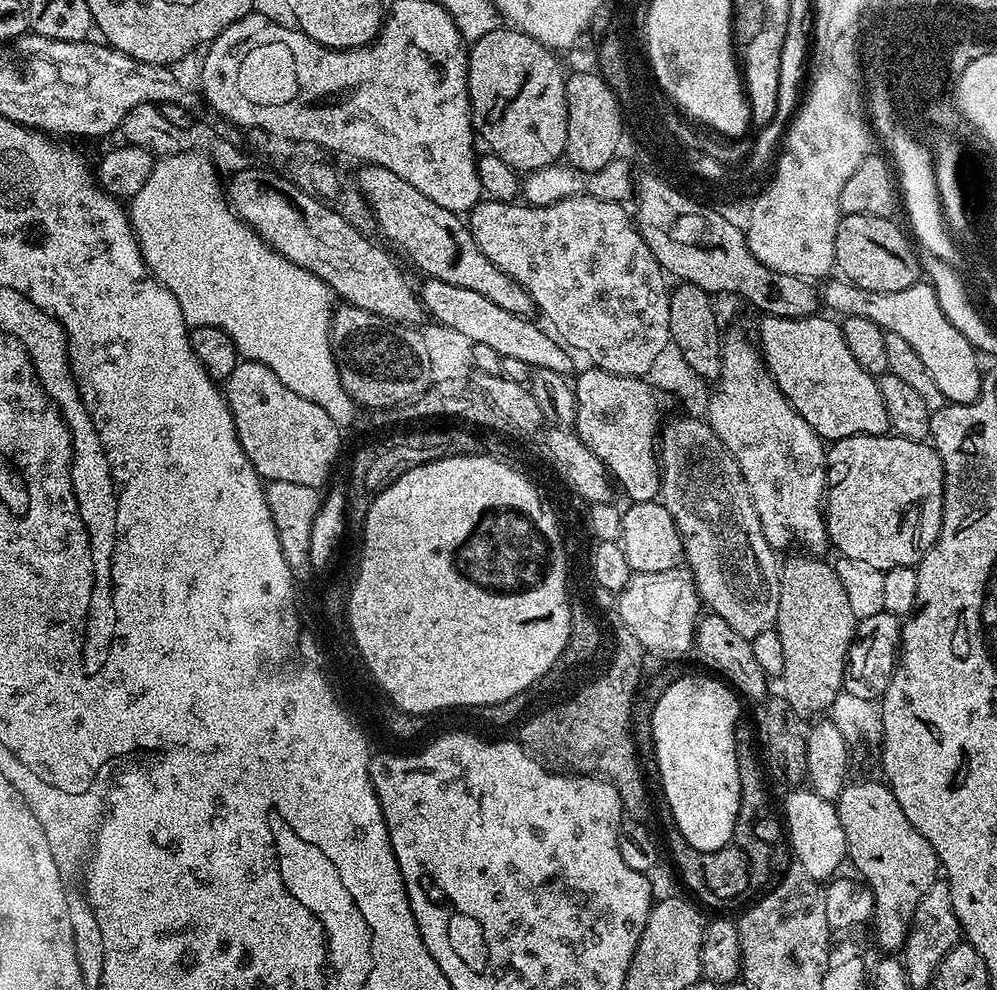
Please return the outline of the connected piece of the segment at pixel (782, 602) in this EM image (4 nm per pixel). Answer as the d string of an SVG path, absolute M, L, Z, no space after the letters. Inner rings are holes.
M800 554L804 556L792 556L788 561L783 561L782 567L779 569L778 575L780 577L780 593L778 594L778 614L776 615L776 623L774 625L778 638L782 638L782 651L786 661L784 667L784 674L782 683L782 695L788 700L790 706L796 712L797 717L804 718L804 716L812 716L811 718L819 717L832 703L836 700L836 695L841 695L844 687L844 668L848 665L848 651L852 645L852 640L856 636L857 618L854 610L850 608L850 598L846 598L846 590L842 586L842 582L838 578L835 567L831 563L827 564L826 561L820 560L824 558L817 558L812 554Z

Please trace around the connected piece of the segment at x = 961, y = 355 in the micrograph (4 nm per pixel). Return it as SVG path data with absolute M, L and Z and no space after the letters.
M843 278L835 279L828 285L823 285L822 304L825 309L833 308L839 314L869 316L881 328L898 334L898 338L906 338L906 342L910 342L910 346L918 350L918 358L922 358L926 370L930 370L930 378L934 378L938 390L942 390L945 401L969 404L980 396L981 357L971 342L947 320L939 305L938 294L930 283L917 282L906 286L906 290L875 292L862 290L857 284Z

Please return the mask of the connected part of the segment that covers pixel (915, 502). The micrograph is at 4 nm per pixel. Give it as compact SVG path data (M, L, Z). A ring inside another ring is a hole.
M885 434L882 436L847 436L835 441L826 452L826 503L824 509L824 525L828 527L828 538L831 547L846 558L854 558L854 562L867 562L869 566L887 570L894 566L915 566L924 557L930 545L936 541L944 517L944 467L940 456L931 443L923 440Z

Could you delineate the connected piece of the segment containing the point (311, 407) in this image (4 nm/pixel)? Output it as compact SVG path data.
M241 359L240 363L234 366L234 374L230 374L230 378L223 381L222 391L236 427L238 442L246 458L250 458L261 481L298 482L302 486L323 489L323 484L327 482L328 475L336 464L336 455L340 452L342 428L332 421L326 410L322 410L322 406L302 398L302 394L294 394L294 390L287 388L282 378L274 374L274 370L257 360Z

